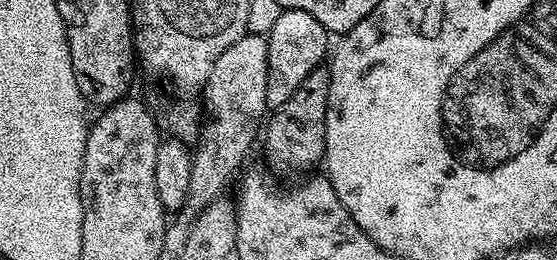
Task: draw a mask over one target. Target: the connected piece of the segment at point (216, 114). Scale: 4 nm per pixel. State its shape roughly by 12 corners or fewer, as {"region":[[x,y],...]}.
{"region":[[245,33],[202,87],[190,171],[200,212],[269,112],[268,38]]}

